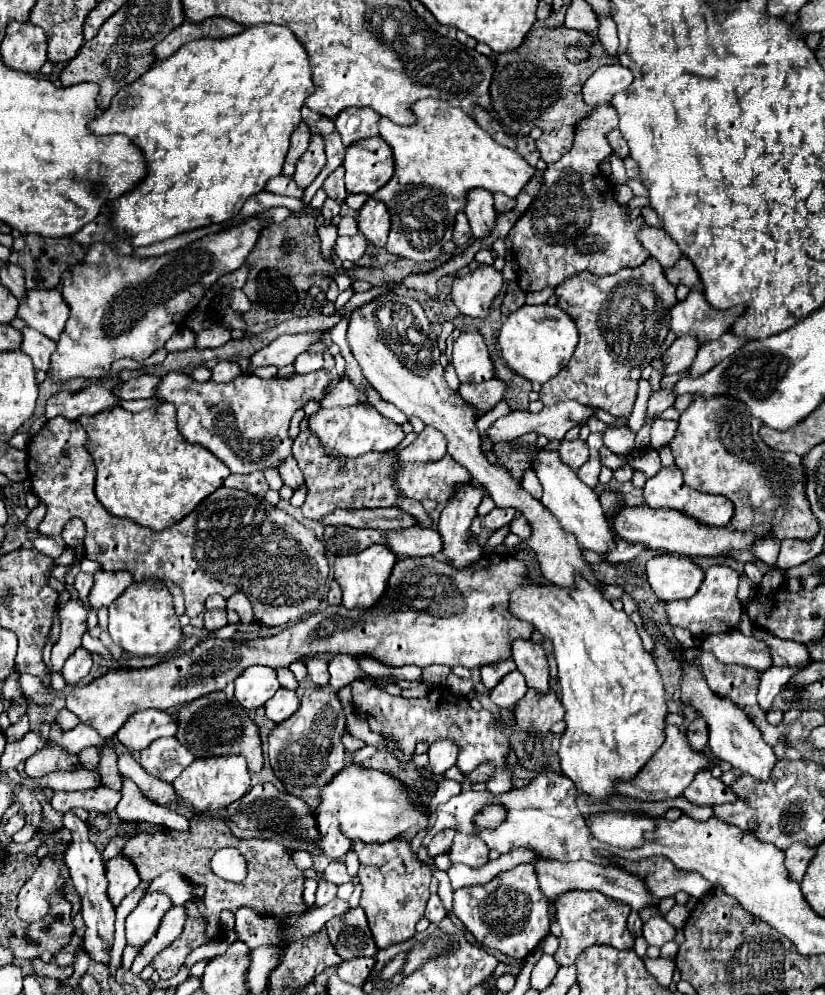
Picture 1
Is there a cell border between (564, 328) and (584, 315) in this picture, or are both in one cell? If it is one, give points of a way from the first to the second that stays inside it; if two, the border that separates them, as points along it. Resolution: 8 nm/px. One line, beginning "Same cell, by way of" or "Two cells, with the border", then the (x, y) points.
Two cells, with the border (543, 384), (555, 377), (557, 373), (561, 372), (561, 369), (567, 366), (578, 343), (578, 331), (574, 319), (571, 319), (565, 311), (556, 306)

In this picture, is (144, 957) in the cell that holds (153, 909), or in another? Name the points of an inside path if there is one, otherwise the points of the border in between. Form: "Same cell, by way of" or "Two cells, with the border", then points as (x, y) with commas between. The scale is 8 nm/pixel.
Two cells, with the border (139, 950), (147, 943), (150, 943), (151, 939), (155, 937), (159, 930), (161, 919), (174, 906)

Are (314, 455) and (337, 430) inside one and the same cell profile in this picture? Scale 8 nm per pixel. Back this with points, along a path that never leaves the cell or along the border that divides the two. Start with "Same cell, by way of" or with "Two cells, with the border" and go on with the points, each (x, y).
Two cells, with the border (308, 430), (317, 436), (324, 450), (328, 452), (328, 456), (332, 458), (357, 459), (357, 457), (365, 455)

